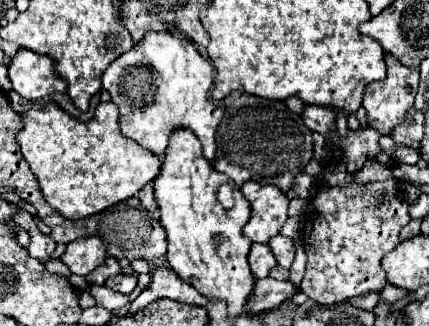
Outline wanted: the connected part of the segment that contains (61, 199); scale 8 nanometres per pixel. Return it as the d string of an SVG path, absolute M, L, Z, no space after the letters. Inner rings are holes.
M23 101L23 107L27 109L27 113L23 115L23 129L17 133L23 157L31 165L31 171L39 181L45 201L67 219L83 219L133 197L161 171L161 157L149 153L147 149L141 149L133 139L127 139L121 133L117 123L117 105L113 105L111 101L99 103L95 117L87 123L69 117L57 105L35 107L33 103Z

